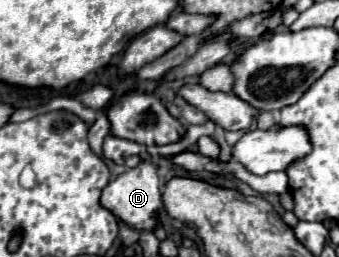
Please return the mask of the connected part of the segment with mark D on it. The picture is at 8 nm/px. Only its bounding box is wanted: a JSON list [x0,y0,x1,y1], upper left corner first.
[101,160,163,230]

